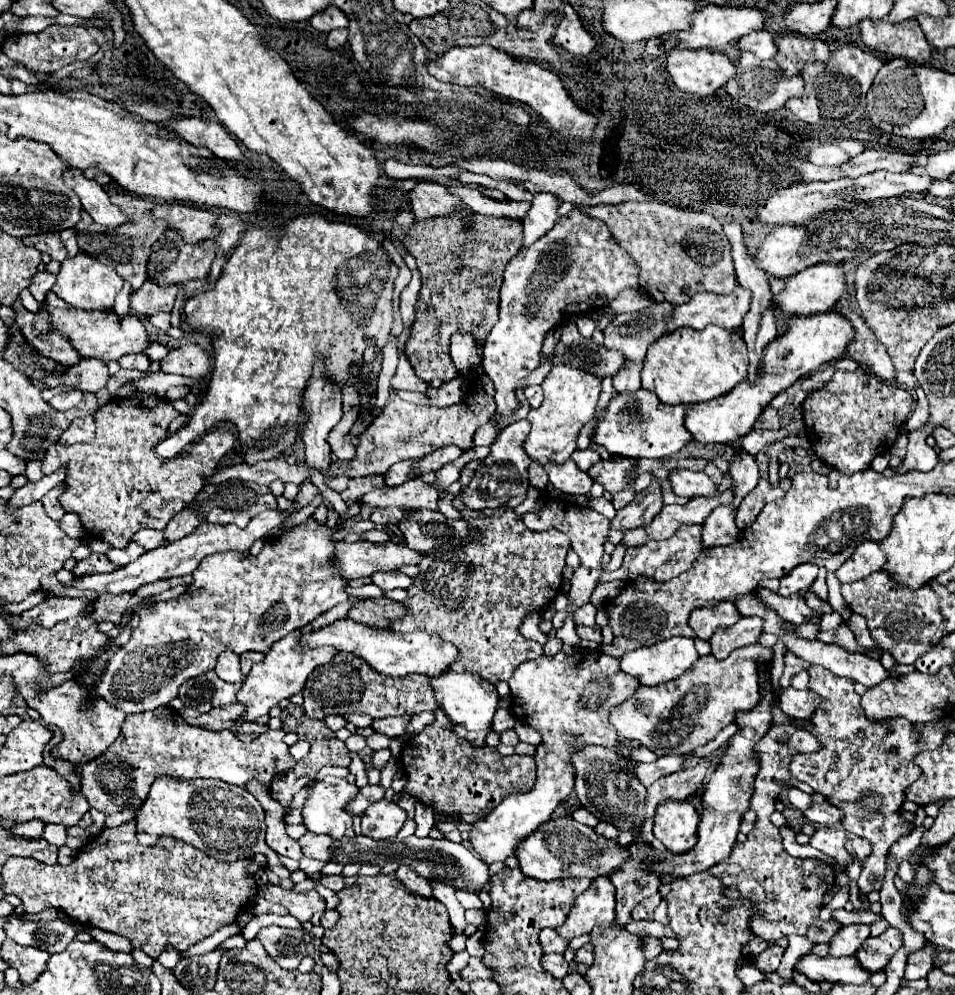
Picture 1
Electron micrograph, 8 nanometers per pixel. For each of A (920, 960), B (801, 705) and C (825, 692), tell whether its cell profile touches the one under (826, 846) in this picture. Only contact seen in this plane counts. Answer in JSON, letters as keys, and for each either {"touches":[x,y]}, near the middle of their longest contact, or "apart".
{"A":"apart","B":"apart","C":{"touches":[844,830]}}

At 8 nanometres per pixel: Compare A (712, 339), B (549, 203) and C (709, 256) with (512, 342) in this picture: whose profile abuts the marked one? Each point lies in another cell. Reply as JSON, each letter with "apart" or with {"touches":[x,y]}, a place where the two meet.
{"A":"apart","B":{"touches":[544,234]},"C":{"touches":[616,241]}}

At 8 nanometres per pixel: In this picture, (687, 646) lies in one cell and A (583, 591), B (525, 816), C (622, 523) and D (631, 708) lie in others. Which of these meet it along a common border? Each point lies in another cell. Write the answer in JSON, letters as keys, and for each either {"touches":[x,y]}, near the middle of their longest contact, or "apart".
{"A":"apart","B":{"touches":[628,674]},"C":"apart","D":{"touches":[675,678]}}

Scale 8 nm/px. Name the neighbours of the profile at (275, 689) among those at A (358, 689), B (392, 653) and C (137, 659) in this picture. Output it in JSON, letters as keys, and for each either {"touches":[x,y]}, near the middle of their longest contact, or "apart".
{"A":{"touches":[315,668]},"B":{"touches":[317,628]},"C":{"touches":[306,625]}}

